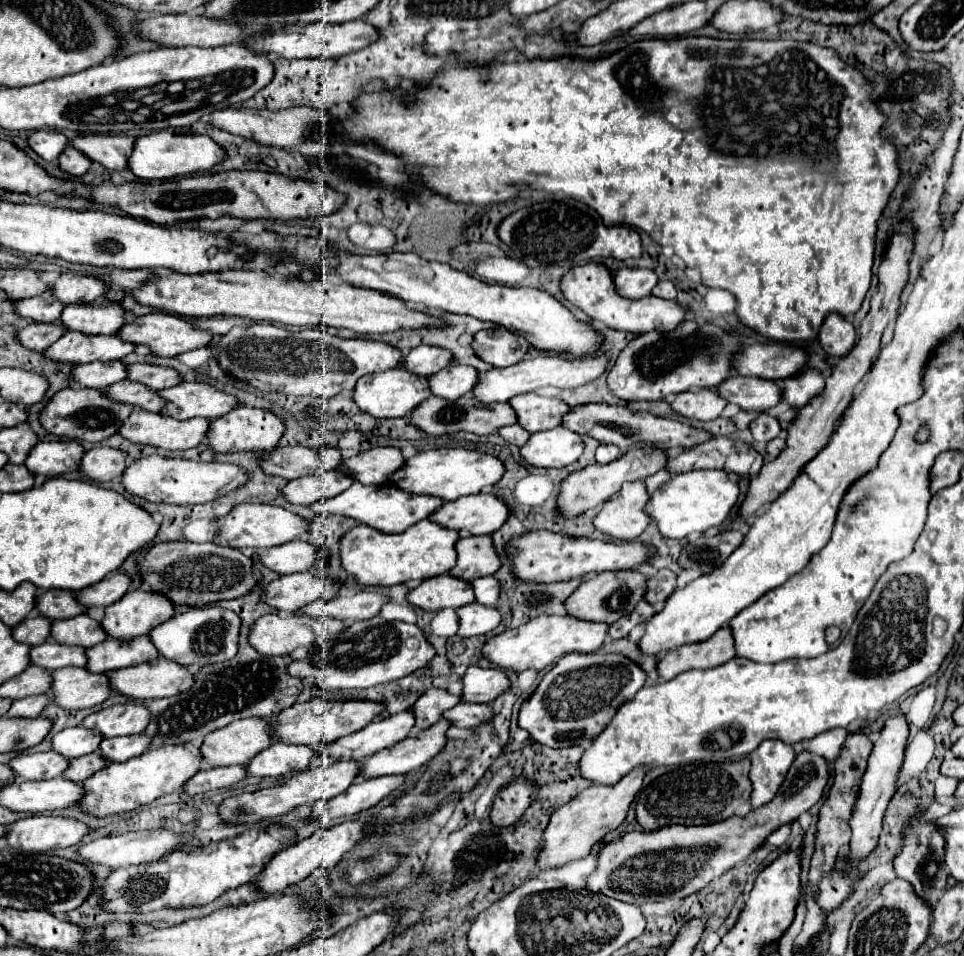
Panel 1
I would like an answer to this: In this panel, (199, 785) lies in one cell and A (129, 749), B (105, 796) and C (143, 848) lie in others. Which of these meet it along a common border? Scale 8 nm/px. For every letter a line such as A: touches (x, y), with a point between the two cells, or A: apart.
A: apart
B: touches (190, 777)
C: apart

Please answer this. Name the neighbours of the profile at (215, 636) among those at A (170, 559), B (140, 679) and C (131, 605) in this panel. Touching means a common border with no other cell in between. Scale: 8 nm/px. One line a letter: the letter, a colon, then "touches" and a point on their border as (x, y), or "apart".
A: touches (201, 606)
B: touches (172, 661)
C: touches (161, 623)

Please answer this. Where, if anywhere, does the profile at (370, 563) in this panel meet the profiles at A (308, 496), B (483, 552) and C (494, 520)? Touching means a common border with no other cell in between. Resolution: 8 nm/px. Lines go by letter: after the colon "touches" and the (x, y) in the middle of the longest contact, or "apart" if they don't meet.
A: apart
B: touches (455, 553)
C: touches (444, 527)

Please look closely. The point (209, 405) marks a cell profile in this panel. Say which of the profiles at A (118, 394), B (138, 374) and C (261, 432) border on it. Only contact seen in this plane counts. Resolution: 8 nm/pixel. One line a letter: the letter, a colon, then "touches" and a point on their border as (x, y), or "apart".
A: touches (162, 398)
B: touches (169, 387)
C: touches (225, 414)

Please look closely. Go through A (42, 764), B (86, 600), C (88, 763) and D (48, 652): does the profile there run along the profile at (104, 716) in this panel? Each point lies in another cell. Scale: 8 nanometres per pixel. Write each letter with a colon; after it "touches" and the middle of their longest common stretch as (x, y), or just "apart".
A: apart
B: apart
C: apart
D: apart

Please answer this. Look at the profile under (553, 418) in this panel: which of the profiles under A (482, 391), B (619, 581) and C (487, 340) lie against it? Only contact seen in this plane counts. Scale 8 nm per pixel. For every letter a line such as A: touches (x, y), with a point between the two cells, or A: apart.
A: touches (521, 393)
B: apart
C: apart

